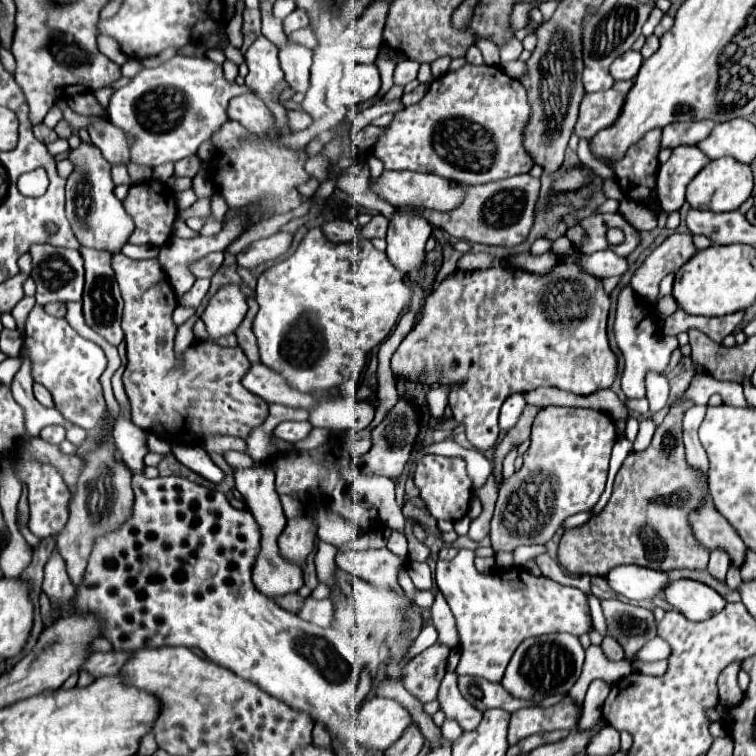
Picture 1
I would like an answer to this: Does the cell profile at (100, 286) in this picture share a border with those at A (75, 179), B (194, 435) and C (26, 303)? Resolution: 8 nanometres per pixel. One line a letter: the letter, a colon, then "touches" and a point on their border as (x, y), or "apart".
A: touches (96, 249)
B: touches (120, 296)
C: apart

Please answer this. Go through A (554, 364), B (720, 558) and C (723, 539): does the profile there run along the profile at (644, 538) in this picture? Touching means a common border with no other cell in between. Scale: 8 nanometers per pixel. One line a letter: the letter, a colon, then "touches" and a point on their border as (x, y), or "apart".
A: apart
B: touches (708, 559)
C: touches (692, 529)

